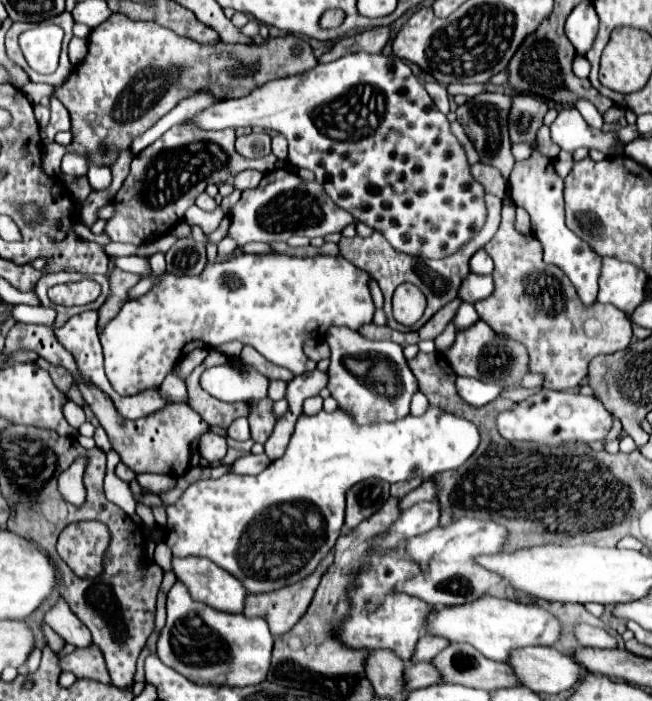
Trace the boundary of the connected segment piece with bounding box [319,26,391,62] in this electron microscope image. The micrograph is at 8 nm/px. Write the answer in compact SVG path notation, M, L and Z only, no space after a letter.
M381 26L381 28L365 30L365 32L359 32L355 36L343 38L325 56L321 56L319 62L331 62L331 60L337 60L337 58L341 58L345 54L351 54L351 52L371 52L371 54L377 54L389 42L389 34L391 34L391 28L389 26Z

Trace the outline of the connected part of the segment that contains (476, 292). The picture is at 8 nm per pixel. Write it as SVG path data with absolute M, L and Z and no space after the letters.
M469 274L467 280L463 282L463 292L459 292L461 300L465 302L477 302L477 300L485 300L493 294L495 290L495 282L491 274Z

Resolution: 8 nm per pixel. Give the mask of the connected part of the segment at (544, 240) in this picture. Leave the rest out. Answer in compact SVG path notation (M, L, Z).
M533 144L533 154L531 158L523 162L515 162L515 170L511 172L511 182L509 182L509 194L513 202L521 208L525 208L531 216L531 232L533 236L541 242L543 252L545 252L545 262L561 268L573 288L577 290L579 300L585 306L595 304L597 300L597 278L599 278L599 264L601 256L593 252L579 236L575 236L567 226L565 226L565 202L563 202L563 180L557 176L553 160L541 156L535 150Z

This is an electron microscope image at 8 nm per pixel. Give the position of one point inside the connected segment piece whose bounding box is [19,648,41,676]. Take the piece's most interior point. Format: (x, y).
(32, 664)

